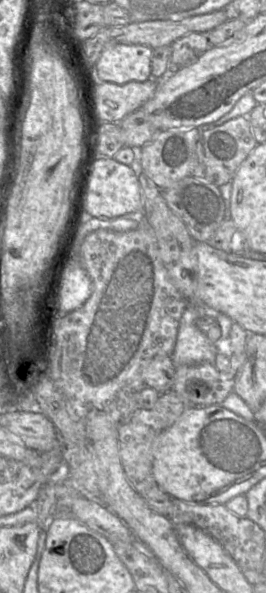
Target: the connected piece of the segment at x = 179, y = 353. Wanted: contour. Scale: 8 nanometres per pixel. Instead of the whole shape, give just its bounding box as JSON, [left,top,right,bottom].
[171,299,233,368]

